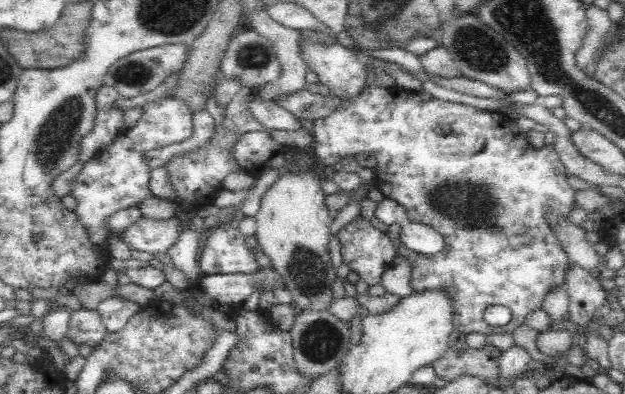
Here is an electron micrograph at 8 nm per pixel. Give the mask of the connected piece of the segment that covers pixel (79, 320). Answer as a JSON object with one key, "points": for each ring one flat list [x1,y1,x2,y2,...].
{"points":[[80,308,72,313,64,336,67,336,77,347,87,345,95,348,103,343,107,332,98,310]]}

